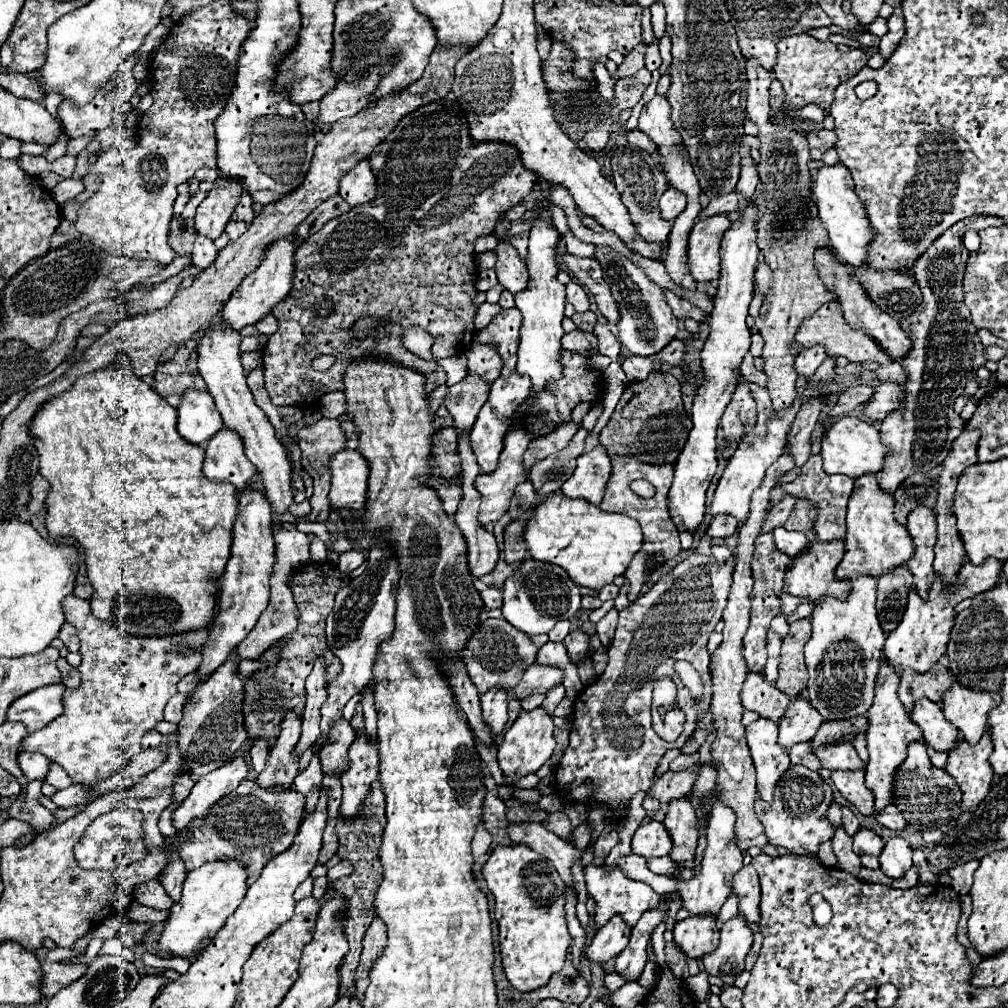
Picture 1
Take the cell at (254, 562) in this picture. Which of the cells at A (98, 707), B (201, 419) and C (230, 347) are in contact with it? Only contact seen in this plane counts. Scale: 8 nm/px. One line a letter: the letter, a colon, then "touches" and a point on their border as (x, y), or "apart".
A: touches (201, 648)
B: apart
C: touches (267, 500)

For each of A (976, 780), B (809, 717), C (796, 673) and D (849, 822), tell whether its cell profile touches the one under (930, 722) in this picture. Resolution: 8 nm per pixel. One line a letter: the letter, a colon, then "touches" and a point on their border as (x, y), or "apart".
A: touches (955, 745)
B: apart
C: apart
D: apart

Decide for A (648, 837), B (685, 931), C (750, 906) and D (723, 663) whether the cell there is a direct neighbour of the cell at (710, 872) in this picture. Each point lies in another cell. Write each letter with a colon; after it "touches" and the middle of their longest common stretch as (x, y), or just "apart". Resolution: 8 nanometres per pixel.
A: apart
B: touches (703, 914)
C: touches (732, 877)
D: touches (734, 814)

